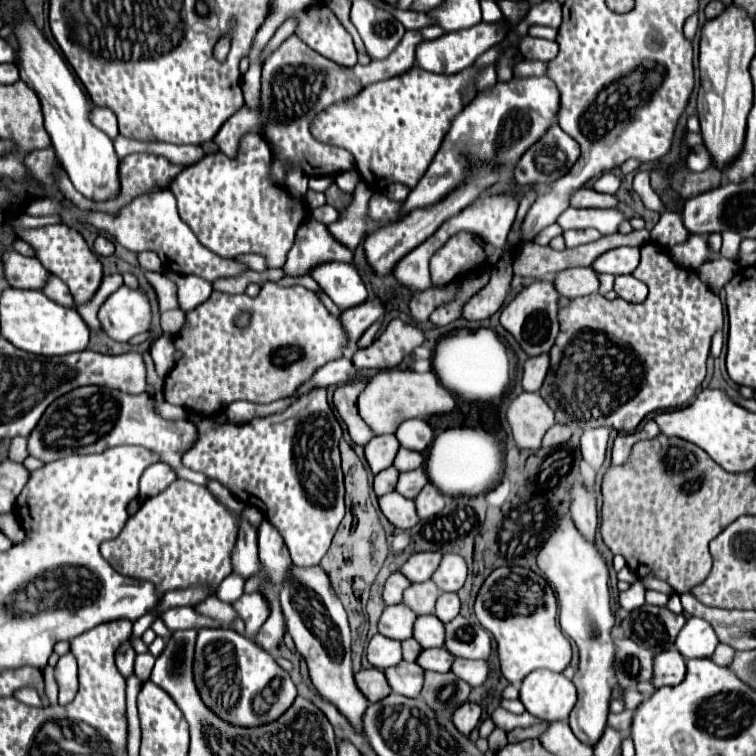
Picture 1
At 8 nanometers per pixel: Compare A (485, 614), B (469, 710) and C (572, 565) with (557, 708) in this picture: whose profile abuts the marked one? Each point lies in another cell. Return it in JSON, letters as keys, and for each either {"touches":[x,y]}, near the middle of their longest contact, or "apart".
{"A":{"touches":[537,669]},"B":"apart","C":{"touches":[576,695]}}

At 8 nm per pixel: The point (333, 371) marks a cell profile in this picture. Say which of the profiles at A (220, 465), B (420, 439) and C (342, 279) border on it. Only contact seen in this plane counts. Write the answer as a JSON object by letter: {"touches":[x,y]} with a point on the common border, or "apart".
{"A":{"touches":[318,386]},"B":"apart","C":"apart"}

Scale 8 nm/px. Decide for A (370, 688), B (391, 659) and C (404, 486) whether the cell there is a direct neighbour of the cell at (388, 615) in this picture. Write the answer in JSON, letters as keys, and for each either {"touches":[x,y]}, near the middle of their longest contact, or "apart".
{"A":"apart","B":{"touches":[389,637]},"C":"apart"}

